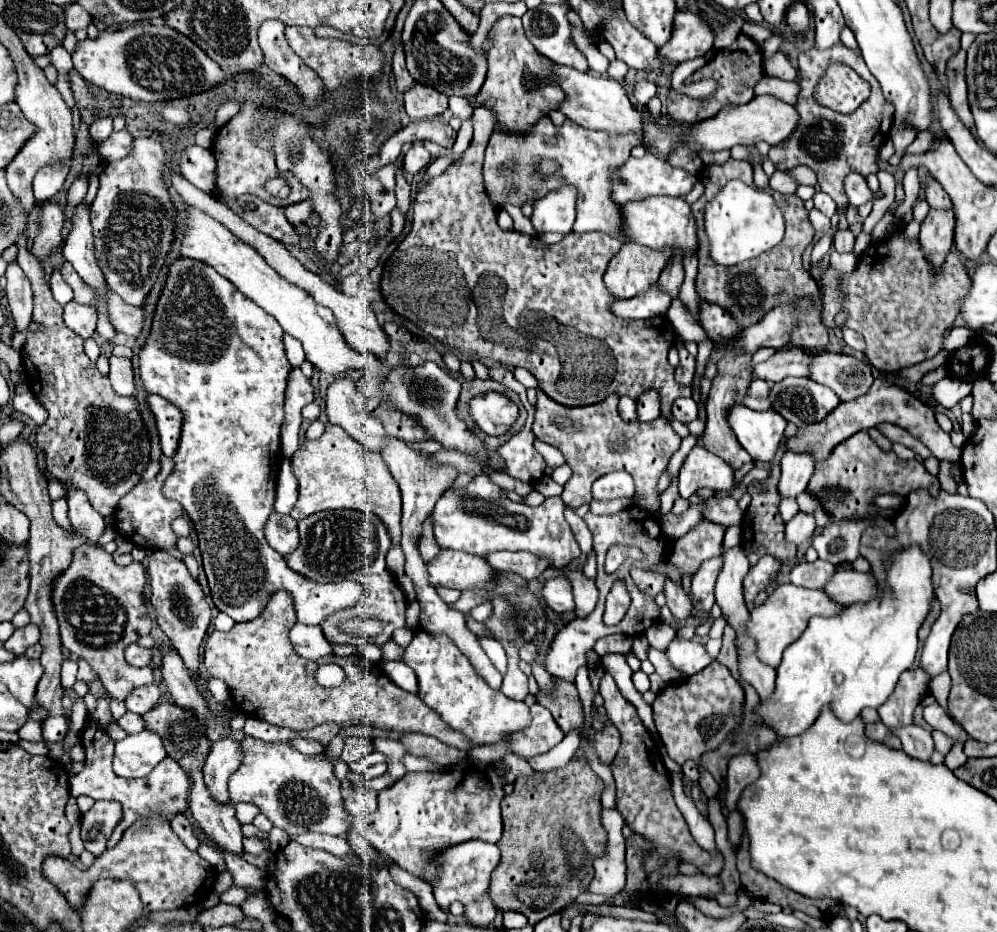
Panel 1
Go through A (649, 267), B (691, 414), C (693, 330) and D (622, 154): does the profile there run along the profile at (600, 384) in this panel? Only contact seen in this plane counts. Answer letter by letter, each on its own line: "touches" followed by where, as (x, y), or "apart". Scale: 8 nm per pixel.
A: touches (604, 273)
B: touches (676, 399)
C: touches (671, 325)
D: touches (599, 231)

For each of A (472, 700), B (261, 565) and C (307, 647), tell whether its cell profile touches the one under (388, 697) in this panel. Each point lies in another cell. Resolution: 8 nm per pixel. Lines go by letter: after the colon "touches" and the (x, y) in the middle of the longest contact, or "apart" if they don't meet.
A: touches (445, 722)
B: touches (267, 604)
C: touches (297, 652)

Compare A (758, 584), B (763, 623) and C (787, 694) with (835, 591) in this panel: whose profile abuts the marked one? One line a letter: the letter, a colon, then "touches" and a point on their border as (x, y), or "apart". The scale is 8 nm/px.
A: apart
B: touches (833, 599)
C: touches (864, 601)

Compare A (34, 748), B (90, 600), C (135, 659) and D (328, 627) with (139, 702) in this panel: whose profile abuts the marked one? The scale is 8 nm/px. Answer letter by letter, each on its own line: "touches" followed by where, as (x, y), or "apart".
A: apart
B: touches (138, 687)
C: apart
D: apart

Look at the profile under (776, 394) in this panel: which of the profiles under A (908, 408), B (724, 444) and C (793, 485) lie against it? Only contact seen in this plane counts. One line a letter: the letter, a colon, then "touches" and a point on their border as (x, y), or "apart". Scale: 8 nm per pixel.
A: touches (822, 419)
B: apart
C: apart

